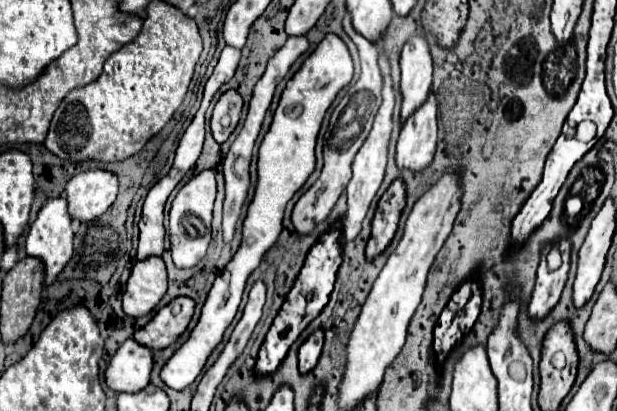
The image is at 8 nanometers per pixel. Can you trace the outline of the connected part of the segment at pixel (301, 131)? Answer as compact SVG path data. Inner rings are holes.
M326 35L322 43L316 47L316 51L302 63L302 67L286 83L286 89L274 113L274 121L258 149L258 183L254 189L254 197L248 205L246 219L242 223L242 243L234 253L234 257L230 259L230 263L214 279L214 285L202 307L202 315L196 327L192 329L188 341L182 343L182 347L166 361L166 365L160 371L160 379L170 389L176 391L186 389L200 375L212 349L222 341L222 335L230 325L230 321L234 319L238 305L242 301L248 275L260 265L264 253L276 243L282 231L282 217L286 203L314 171L316 165L314 147L322 119L332 101L336 99L338 91L352 81L352 73L354 73L352 57L344 41L336 35Z

